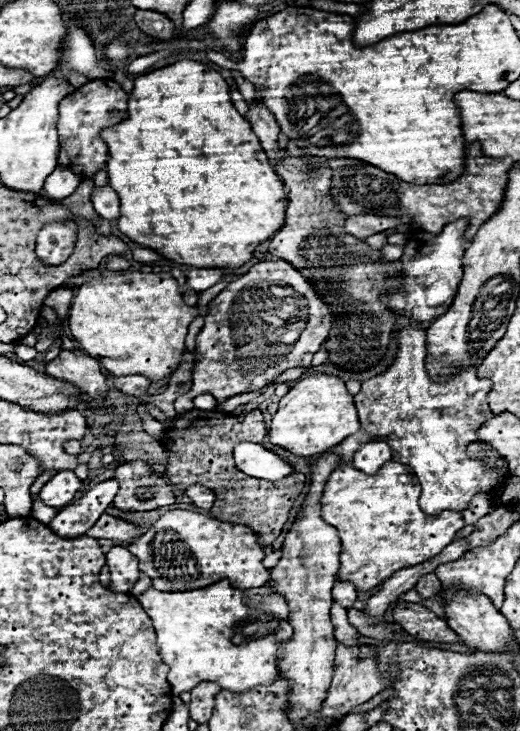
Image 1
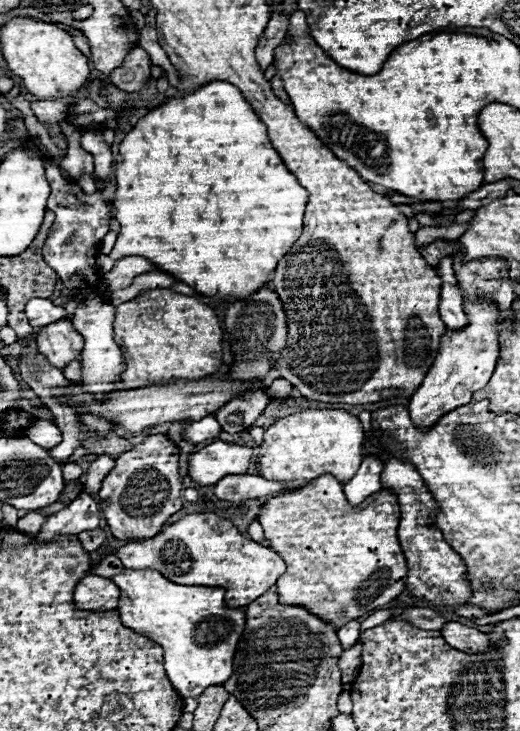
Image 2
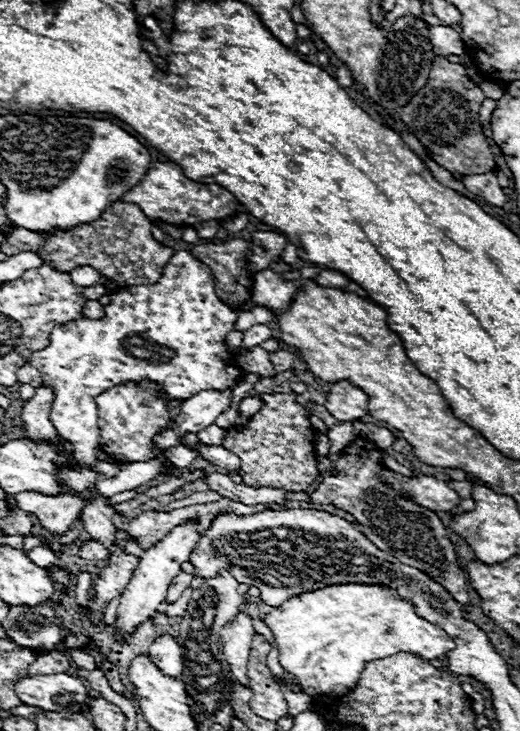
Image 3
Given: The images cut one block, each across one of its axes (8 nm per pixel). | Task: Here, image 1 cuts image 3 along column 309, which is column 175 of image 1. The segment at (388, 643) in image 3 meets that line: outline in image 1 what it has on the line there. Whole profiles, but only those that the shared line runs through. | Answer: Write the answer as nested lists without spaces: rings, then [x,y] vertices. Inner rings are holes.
[[[220,580],[208,588],[192,592],[156,592],[154,588],[148,588],[138,596],[138,602],[154,622],[158,634],[156,644],[164,664],[170,666],[168,682],[176,696],[180,696],[180,692],[190,692],[198,682],[216,682],[222,690],[248,692],[256,686],[268,686],[280,678],[276,652],[282,642],[292,638],[294,628],[288,622],[286,600],[272,592],[270,586],[236,590],[228,586],[228,580]]]

